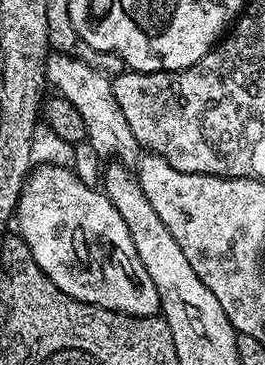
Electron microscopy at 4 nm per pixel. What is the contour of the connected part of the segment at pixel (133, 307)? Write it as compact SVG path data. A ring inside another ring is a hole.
M38 165L30 171L18 197L16 231L28 245L36 265L40 265L43 273L68 293L68 297L125 315L148 317L159 314L160 297L156 285L152 285L152 277L148 277L144 265L140 265L140 257L136 257L136 245L132 245L124 217L120 217L116 205L108 201L105 193L98 187L84 185L70 167Z

